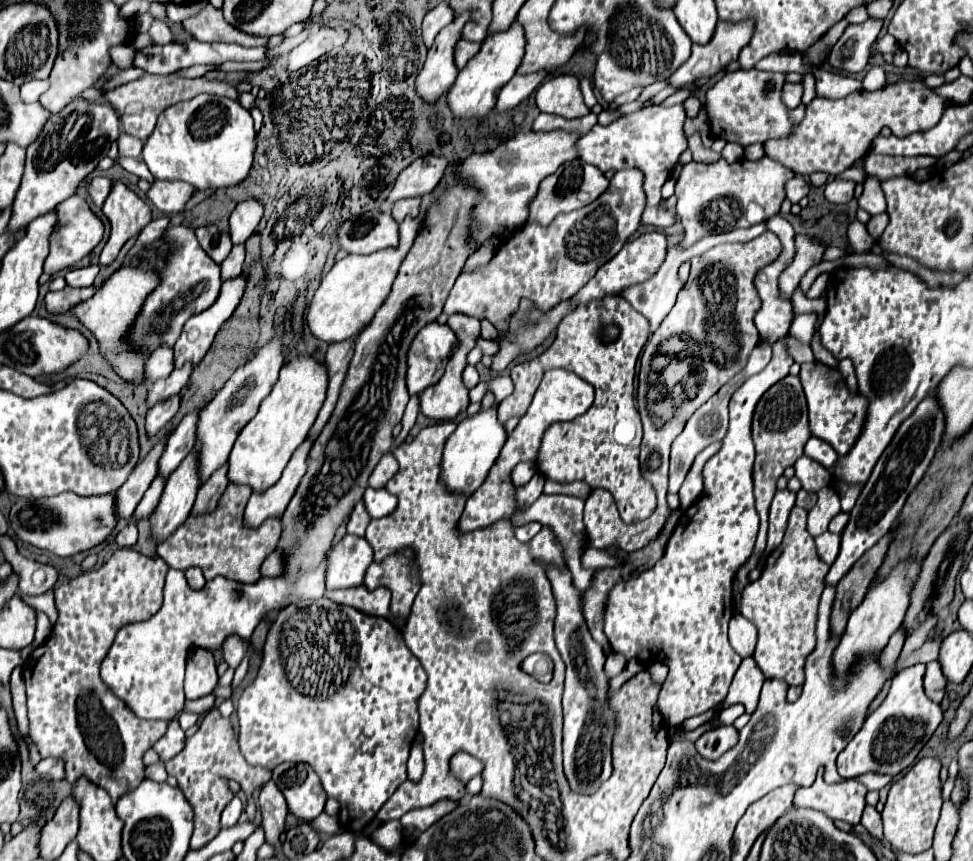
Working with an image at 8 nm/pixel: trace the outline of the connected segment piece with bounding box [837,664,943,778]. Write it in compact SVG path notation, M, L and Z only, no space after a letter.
M917 664L905 668L893 678L887 698L877 710L869 714L863 728L839 754L837 772L841 774L841 778L857 778L867 772L895 776L915 762L919 750L929 742L929 738L943 720L939 704L931 702L923 692L923 676L925 664Z

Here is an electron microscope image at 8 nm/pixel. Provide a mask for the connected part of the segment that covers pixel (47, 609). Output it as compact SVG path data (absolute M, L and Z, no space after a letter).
M54 589L39 596L23 596L18 593L21 599L31 607L43 611L48 616L52 625L57 621L58 612L54 601Z

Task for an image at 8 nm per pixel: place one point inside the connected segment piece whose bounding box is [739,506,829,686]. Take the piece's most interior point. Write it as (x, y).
(783, 603)

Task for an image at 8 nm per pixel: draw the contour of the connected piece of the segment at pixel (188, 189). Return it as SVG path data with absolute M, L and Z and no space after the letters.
M153 180L147 196L165 214L177 214L185 208L187 200L193 196L195 188L179 180Z

